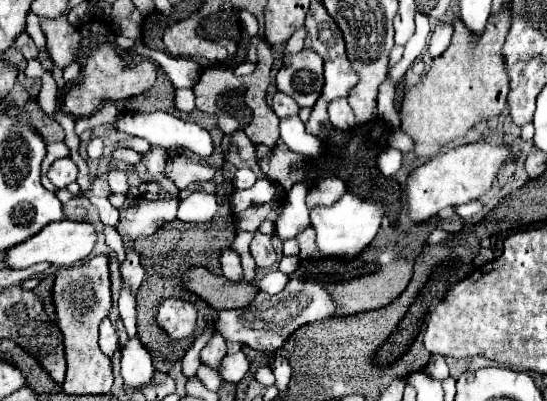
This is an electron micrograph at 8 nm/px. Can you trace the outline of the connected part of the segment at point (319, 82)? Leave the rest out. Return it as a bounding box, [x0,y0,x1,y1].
[277,49,323,107]

